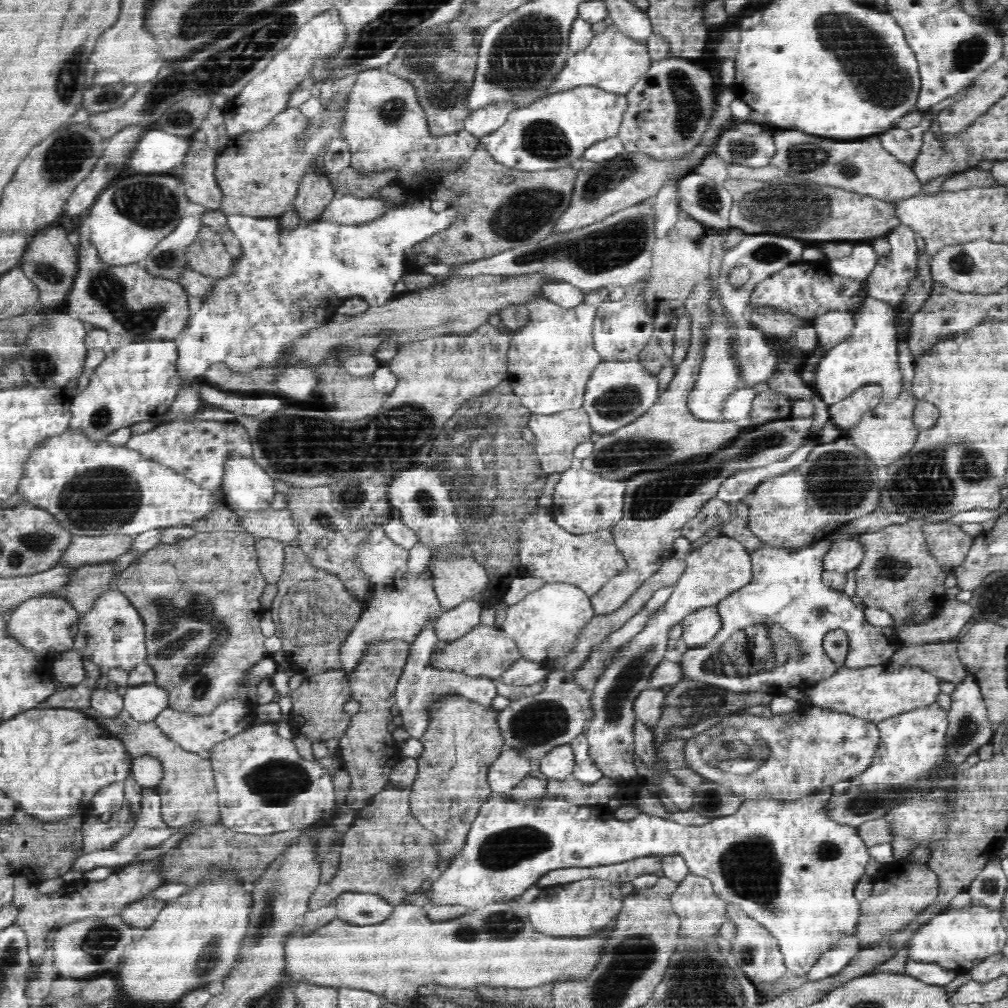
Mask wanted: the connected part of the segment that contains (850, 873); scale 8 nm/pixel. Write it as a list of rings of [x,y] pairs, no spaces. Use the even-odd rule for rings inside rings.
[[[824,789],[813,795],[794,800],[794,802],[776,802],[776,800],[748,800],[740,805],[740,808],[730,816],[714,817],[702,826],[681,825],[672,820],[660,818],[659,816],[652,816],[646,813],[639,813],[632,820],[619,820],[612,816],[612,814],[602,811],[601,808],[593,805],[574,804],[573,801],[568,800],[562,796],[544,797],[536,804],[516,804],[512,801],[506,800],[505,795],[493,794],[489,799],[483,801],[482,806],[476,818],[471,822],[471,826],[466,832],[466,838],[462,848],[458,850],[458,854],[451,860],[450,868],[438,878],[438,882],[434,882],[431,891],[431,901],[433,905],[462,905],[468,910],[470,908],[478,909],[484,907],[486,904],[494,902],[517,902],[516,899],[524,893],[531,885],[535,885],[536,880],[543,876],[546,872],[556,870],[558,868],[569,867],[594,867],[600,864],[617,864],[622,863],[622,860],[630,860],[638,858],[638,856],[650,856],[650,854],[666,855],[679,852],[688,863],[689,873],[706,876],[713,883],[715,894],[727,905],[734,904],[738,906],[746,914],[755,918],[762,927],[766,927],[780,944],[780,950],[784,956],[785,966],[788,966],[790,972],[802,976],[812,968],[812,964],[818,960],[818,956],[822,952],[826,952],[832,944],[836,943],[840,938],[855,935],[856,920],[860,916],[859,901],[855,898],[854,887],[860,881],[860,878],[865,875],[865,866],[870,860],[869,846],[861,837],[859,826],[852,824],[844,824],[834,820],[829,813],[829,804],[833,799],[833,790]]]

